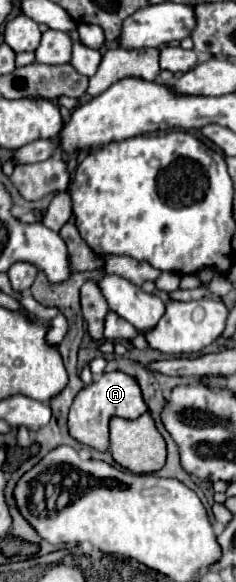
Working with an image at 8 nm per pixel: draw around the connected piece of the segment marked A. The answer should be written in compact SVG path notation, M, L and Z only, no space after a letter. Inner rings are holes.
M116 370L116 372L104 372L96 382L84 386L76 398L74 404L70 408L70 418L68 418L68 428L72 432L72 436L86 444L92 446L100 452L108 450L108 420L112 416L120 416L120 418L128 418L134 420L140 414L144 414L148 410L146 402L142 400L142 390L136 382L136 378Z

